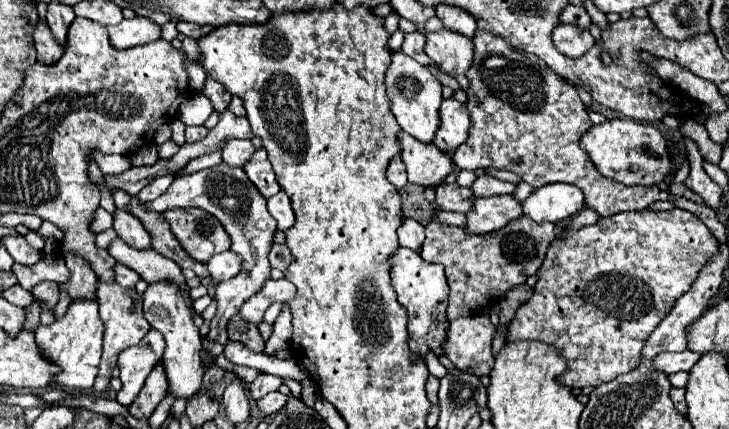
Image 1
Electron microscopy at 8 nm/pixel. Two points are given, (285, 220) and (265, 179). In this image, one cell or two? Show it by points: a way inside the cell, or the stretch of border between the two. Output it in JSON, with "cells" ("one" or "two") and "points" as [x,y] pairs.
{"cells":"two","points":[[267,199],[271,198],[271,196],[275,196],[275,194],[278,194],[282,189]]}

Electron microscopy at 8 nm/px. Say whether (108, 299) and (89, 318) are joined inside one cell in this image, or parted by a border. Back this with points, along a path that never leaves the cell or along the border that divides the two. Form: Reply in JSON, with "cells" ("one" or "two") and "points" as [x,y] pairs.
{"cells":"two","points":[[93,388],[98,374],[101,356],[103,353],[102,347],[104,338],[104,324],[101,320],[101,317],[99,316],[98,302],[95,298]]}

